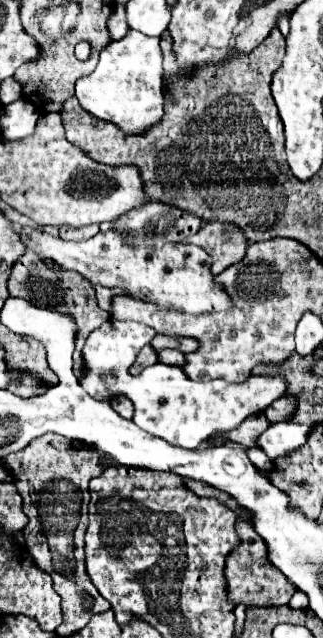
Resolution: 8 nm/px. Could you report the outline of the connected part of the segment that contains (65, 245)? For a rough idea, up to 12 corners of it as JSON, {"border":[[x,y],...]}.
{"border":[[127,234],[19,238],[91,284],[187,314],[231,308],[199,246],[133,248]]}

